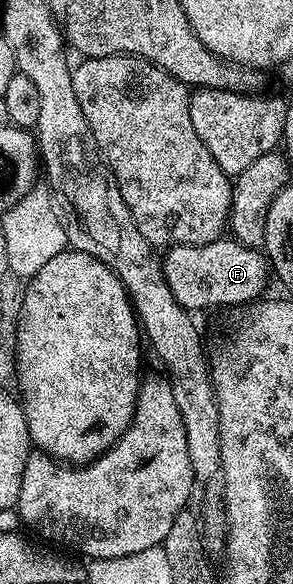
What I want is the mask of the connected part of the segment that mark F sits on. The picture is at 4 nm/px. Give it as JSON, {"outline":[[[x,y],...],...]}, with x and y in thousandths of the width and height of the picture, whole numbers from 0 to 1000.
{"outline":[[[747,409],[693,420],[601,420],[570,425],[563,433],[549,442],[560,478],[573,485],[587,505],[601,505],[601,519],[614,519],[652,533],[724,529],[737,522],[785,522],[771,526],[850,522],[904,503],[894,500],[908,495],[908,479],[925,479],[928,474],[928,462],[904,432],[846,420],[826,420],[795,409]]]}

